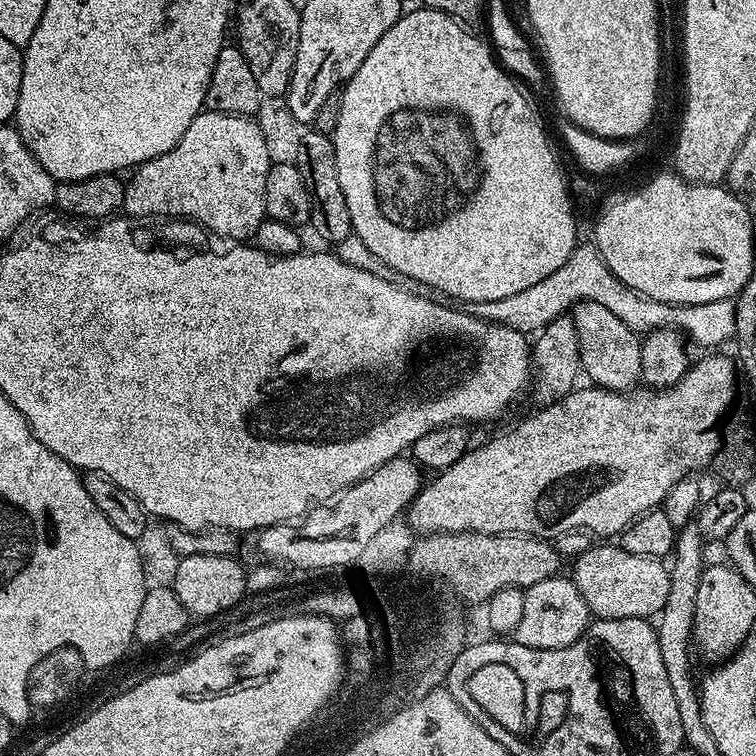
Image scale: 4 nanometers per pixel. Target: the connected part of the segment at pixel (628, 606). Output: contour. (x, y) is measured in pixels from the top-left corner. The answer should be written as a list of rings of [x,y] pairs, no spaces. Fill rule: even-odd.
[[[600,542],[577,556],[571,566],[570,579],[575,582],[578,594],[582,594],[593,617],[642,620],[655,617],[666,606],[666,594],[671,590],[670,568],[663,559],[630,554],[615,543]]]

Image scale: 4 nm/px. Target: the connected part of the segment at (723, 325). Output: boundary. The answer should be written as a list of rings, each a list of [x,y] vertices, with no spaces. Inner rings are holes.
[[[577,243],[576,249],[542,282],[521,290],[519,294],[510,294],[510,298],[498,298],[498,302],[467,302],[463,312],[474,318],[489,320],[495,324],[505,324],[525,334],[538,334],[552,320],[565,315],[569,308],[581,300],[593,300],[624,322],[632,332],[647,334],[659,328],[678,329],[689,341],[701,344],[704,350],[716,350],[719,344],[733,339],[736,334],[736,306],[732,300],[702,302],[701,304],[667,304],[641,296],[638,290],[626,286],[606,266],[602,254],[595,243]]]

